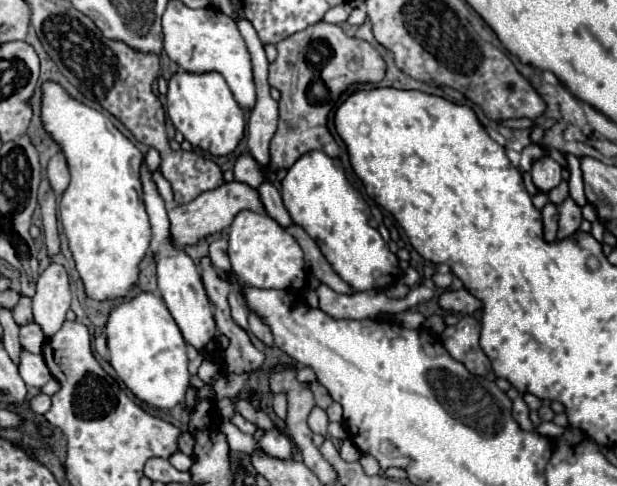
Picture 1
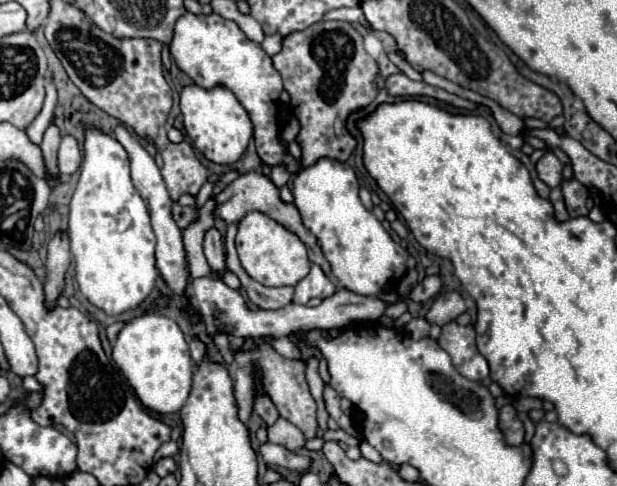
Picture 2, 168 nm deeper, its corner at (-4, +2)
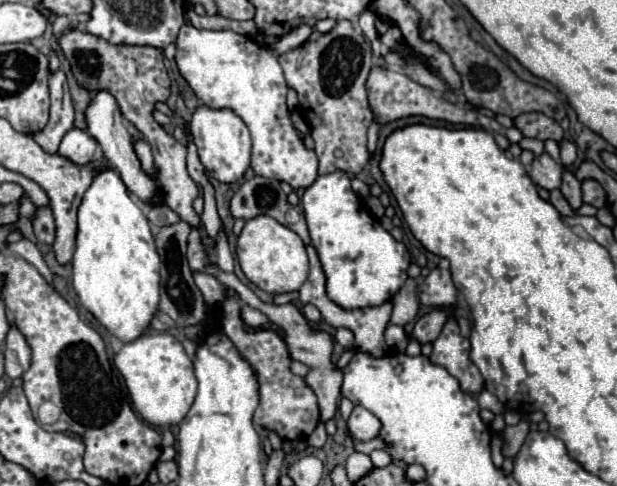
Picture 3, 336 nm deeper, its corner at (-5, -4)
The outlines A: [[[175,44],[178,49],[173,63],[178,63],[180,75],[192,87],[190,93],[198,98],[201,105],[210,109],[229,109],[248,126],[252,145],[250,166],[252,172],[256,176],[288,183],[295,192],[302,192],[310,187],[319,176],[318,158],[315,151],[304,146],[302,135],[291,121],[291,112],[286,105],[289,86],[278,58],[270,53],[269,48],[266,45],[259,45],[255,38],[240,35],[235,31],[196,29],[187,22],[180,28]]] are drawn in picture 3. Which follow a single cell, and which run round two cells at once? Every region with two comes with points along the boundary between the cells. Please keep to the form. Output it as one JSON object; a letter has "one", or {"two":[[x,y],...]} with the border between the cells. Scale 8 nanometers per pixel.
{"A":"one"}

